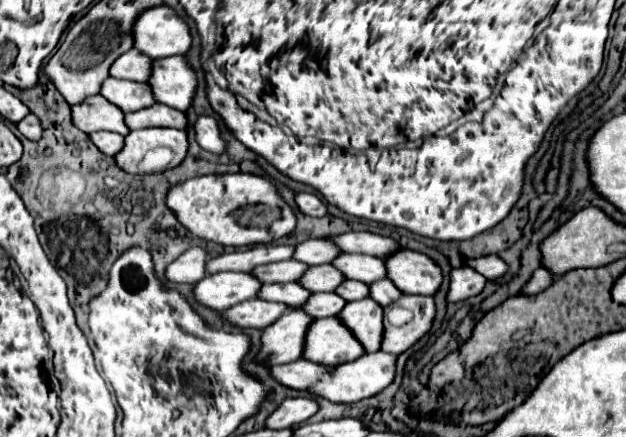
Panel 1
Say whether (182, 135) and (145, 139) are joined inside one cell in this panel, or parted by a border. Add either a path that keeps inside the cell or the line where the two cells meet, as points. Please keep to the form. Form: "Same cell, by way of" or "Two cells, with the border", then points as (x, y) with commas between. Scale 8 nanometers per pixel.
Same cell, by way of (165, 137)

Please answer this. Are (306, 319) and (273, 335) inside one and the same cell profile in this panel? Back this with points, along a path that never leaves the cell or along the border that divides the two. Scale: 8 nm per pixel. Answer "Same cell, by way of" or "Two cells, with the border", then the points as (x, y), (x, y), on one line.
Same cell, by way of (289, 330)

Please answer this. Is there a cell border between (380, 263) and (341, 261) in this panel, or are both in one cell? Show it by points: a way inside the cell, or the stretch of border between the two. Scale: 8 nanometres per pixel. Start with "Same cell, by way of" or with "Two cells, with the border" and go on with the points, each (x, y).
Same cell, by way of (361, 264)

